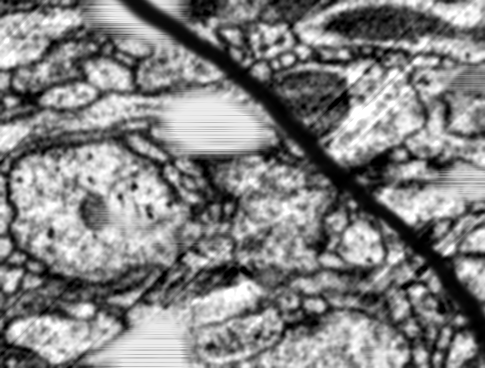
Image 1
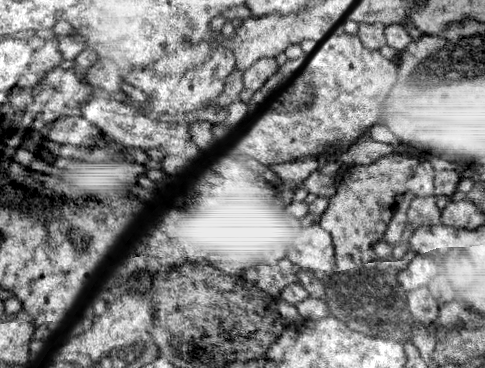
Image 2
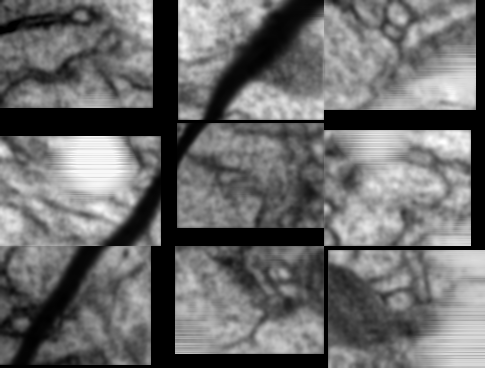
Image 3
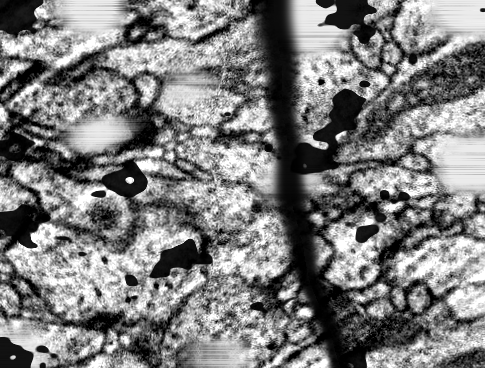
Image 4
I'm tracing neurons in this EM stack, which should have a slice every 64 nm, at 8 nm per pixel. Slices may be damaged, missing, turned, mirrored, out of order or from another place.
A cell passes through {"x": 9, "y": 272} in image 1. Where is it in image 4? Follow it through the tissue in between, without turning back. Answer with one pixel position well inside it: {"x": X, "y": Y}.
{"x": 4, "y": 297}

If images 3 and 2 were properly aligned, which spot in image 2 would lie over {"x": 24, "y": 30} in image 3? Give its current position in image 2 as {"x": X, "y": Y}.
{"x": 7, "y": 45}

